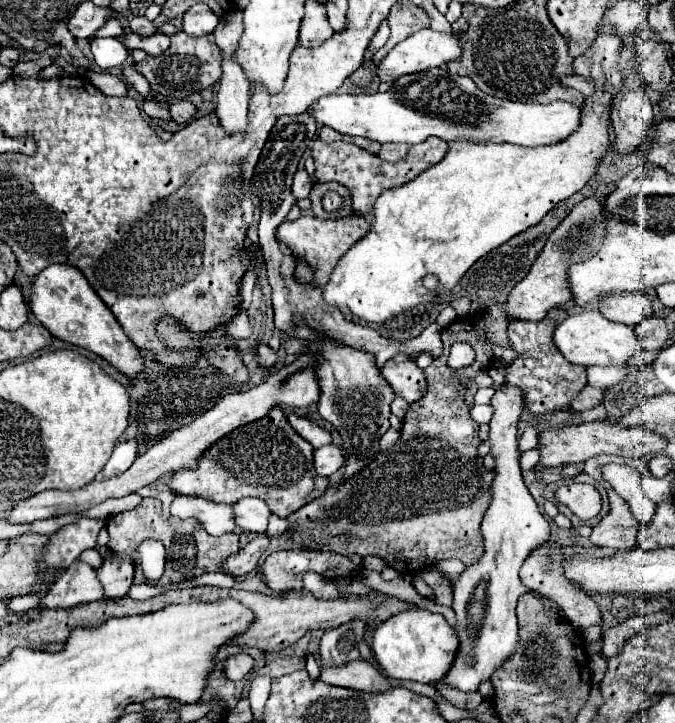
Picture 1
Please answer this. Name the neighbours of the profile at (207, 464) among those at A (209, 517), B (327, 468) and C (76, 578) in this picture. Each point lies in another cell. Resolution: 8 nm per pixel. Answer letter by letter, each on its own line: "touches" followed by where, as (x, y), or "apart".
A: touches (203, 498)
B: touches (314, 467)
C: apart

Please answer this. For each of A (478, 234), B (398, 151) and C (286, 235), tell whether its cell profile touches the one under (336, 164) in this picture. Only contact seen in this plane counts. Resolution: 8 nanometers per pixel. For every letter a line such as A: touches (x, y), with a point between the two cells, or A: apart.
A: touches (410, 180)
B: touches (395, 161)
C: touches (360, 215)

